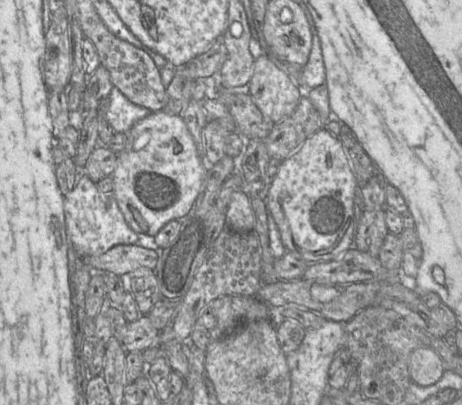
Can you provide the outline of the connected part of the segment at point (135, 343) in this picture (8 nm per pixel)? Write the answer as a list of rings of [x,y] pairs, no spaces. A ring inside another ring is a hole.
[[[140,315],[136,320],[127,322],[120,343],[128,353],[143,352],[157,344],[158,332],[147,315]]]

